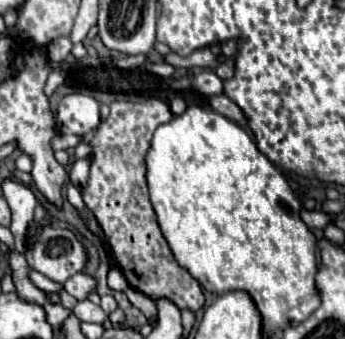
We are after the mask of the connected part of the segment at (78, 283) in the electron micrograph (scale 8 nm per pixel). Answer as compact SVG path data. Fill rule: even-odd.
M83 272L71 276L63 286L77 300L85 300L91 292L97 292L97 280L93 276L89 276L89 274L83 274Z

